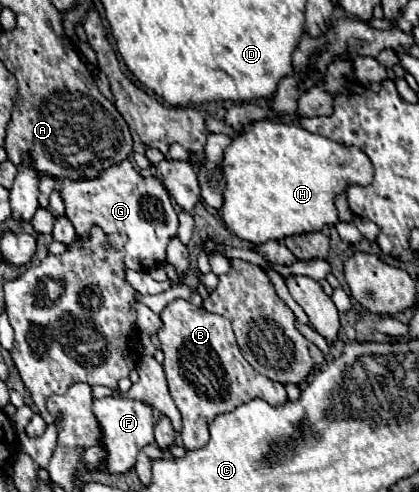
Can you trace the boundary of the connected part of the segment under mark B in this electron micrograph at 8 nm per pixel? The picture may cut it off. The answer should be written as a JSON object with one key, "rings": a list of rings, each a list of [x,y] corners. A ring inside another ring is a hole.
{"rings":[[[173,300],[161,312],[161,350],[165,354],[163,368],[179,370],[179,412],[183,418],[183,444],[187,450],[203,448],[207,440],[209,424],[219,416],[233,412],[237,406],[261,398],[283,406],[287,392],[281,384],[265,378],[243,358],[231,330],[231,322],[219,314],[211,314],[205,308],[197,308],[187,300]]]}

